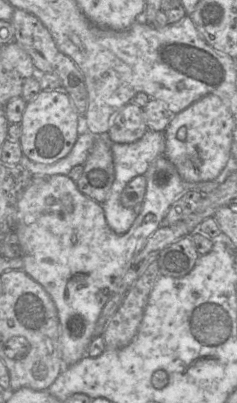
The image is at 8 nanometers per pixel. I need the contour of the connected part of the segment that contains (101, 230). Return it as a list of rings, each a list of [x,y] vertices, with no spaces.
[[[159,155],[152,161],[145,177],[147,188],[142,210],[130,229],[122,235],[115,234],[109,228],[102,205],[82,194],[76,182],[69,176],[34,176],[18,203],[16,234],[22,251],[23,271],[39,283],[54,302],[60,323],[61,357],[64,367],[71,366],[88,355],[94,329],[104,305],[116,293],[120,279],[151,235],[160,227],[172,203],[189,190],[208,194],[220,185],[216,179],[197,183],[185,182],[175,165],[165,155]]]

